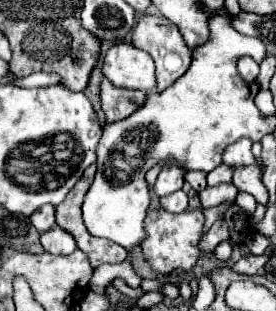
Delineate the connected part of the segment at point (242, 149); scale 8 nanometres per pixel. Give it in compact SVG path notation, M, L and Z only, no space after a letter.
M243 138L243 140L235 142L235 144L231 144L223 154L223 162L227 166L247 166L247 164L251 166L251 164L255 164L257 160L251 154L251 140Z

